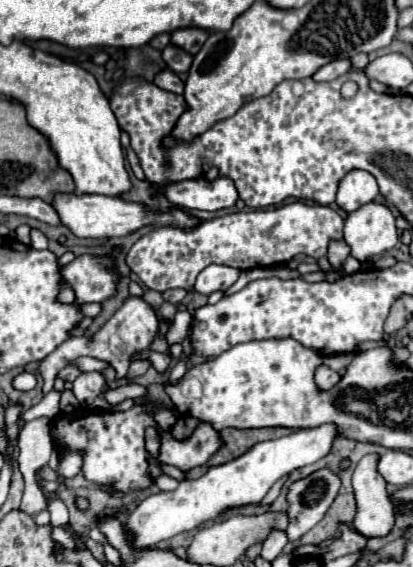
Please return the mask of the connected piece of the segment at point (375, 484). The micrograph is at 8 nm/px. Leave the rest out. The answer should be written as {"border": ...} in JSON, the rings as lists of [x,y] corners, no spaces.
{"border":[[[366,454],[354,468],[352,486],[358,504],[354,528],[364,536],[384,536],[394,524],[394,504],[386,492],[386,480],[378,472],[378,454]]]}

